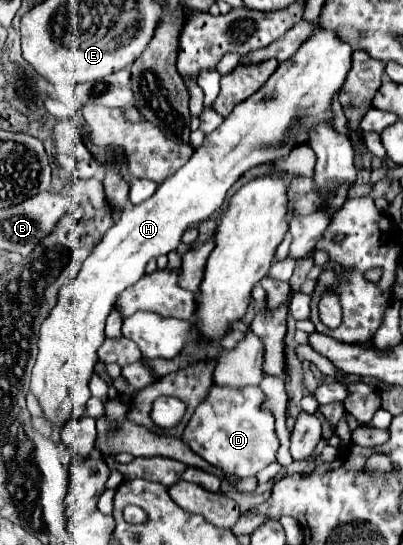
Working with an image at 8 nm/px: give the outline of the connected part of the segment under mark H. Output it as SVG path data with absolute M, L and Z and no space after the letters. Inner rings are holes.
M319 30L303 42L291 60L279 64L277 72L259 92L237 104L223 124L205 136L205 142L193 152L189 162L159 184L149 200L119 214L77 276L61 288L57 306L39 330L39 354L33 366L31 392L39 398L45 418L55 428L83 414L85 402L91 396L89 378L99 360L97 350L105 340L105 318L119 292L141 280L151 258L175 250L187 228L205 222L221 208L227 190L243 172L287 156L297 144L307 144L307 132L317 122L333 118L329 102L347 78L351 52L335 34Z

